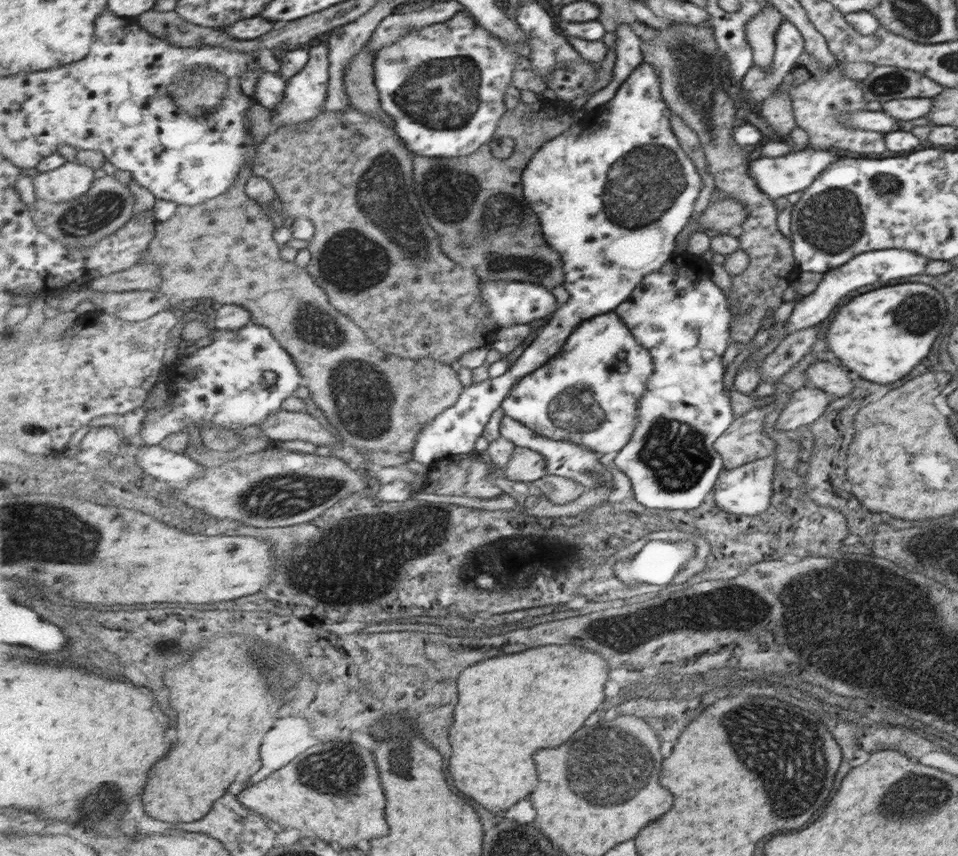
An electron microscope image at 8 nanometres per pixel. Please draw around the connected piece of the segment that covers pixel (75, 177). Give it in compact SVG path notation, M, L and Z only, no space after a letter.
M78 161L41 173L34 178L36 195L48 204L71 202L89 192L95 180L95 169Z

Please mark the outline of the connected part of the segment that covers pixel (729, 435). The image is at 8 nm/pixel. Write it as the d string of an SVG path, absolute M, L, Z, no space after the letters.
M758 407L743 413L713 441L715 449L722 458L725 468L737 468L748 462L763 459L778 451L775 441L769 439L761 432L763 418L755 412Z

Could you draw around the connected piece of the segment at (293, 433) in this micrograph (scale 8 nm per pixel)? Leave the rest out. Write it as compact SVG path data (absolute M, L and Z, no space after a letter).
M279 411L271 414L260 424L260 430L275 442L284 440L304 440L318 446L341 445L333 434L306 411Z

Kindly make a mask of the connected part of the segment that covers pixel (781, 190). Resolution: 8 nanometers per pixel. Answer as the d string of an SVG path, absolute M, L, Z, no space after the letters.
M806 146L804 149L790 151L779 157L760 156L750 162L748 173L754 178L759 190L762 190L769 198L776 199L779 196L787 196L791 192L809 188L821 176L823 170L837 161L837 158L833 150L813 150Z

